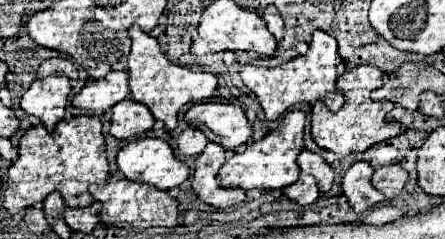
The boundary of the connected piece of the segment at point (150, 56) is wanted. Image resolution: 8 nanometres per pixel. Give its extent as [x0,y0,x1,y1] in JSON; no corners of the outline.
[128,25,218,129]

